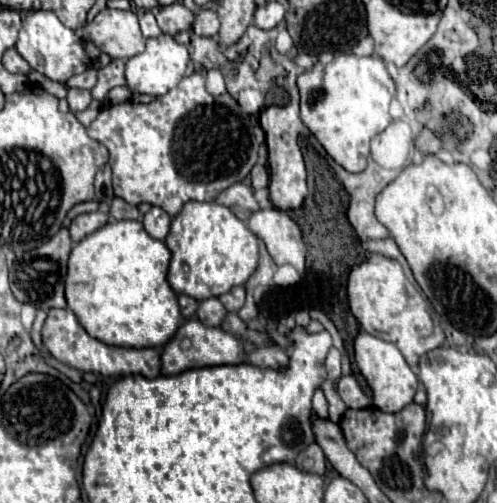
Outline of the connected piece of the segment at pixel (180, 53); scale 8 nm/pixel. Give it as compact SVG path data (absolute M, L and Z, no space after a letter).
M162 34L158 38L148 38L146 50L142 54L132 56L126 62L126 86L138 94L162 96L184 78L188 60L190 60L190 56L188 56L186 46L178 44L170 34Z

